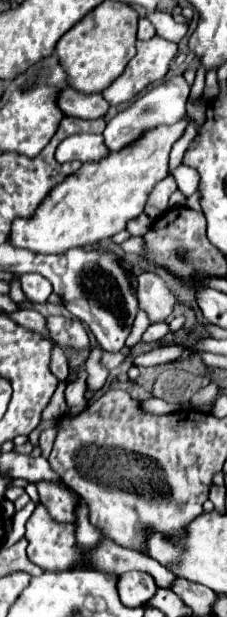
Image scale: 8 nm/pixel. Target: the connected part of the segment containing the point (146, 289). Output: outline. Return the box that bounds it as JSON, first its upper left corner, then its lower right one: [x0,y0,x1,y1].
[138,272,176,322]

